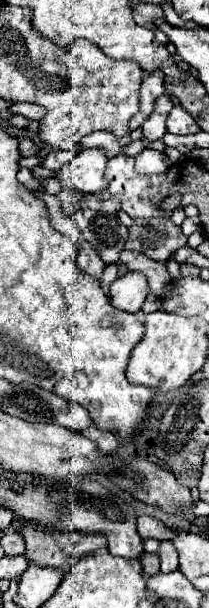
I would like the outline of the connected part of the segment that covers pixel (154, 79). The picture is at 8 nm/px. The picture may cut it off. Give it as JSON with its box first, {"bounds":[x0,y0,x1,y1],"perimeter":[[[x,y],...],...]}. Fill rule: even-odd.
{"bounds":[129,71,165,129],"perimeter":[[[159,71],[157,73],[151,73],[151,75],[145,75],[143,85],[141,85],[139,111],[131,117],[129,129],[135,129],[135,127],[141,127],[143,125],[143,121],[153,113],[157,97],[161,97],[163,93],[165,93],[165,89],[163,89],[163,75]]]}

